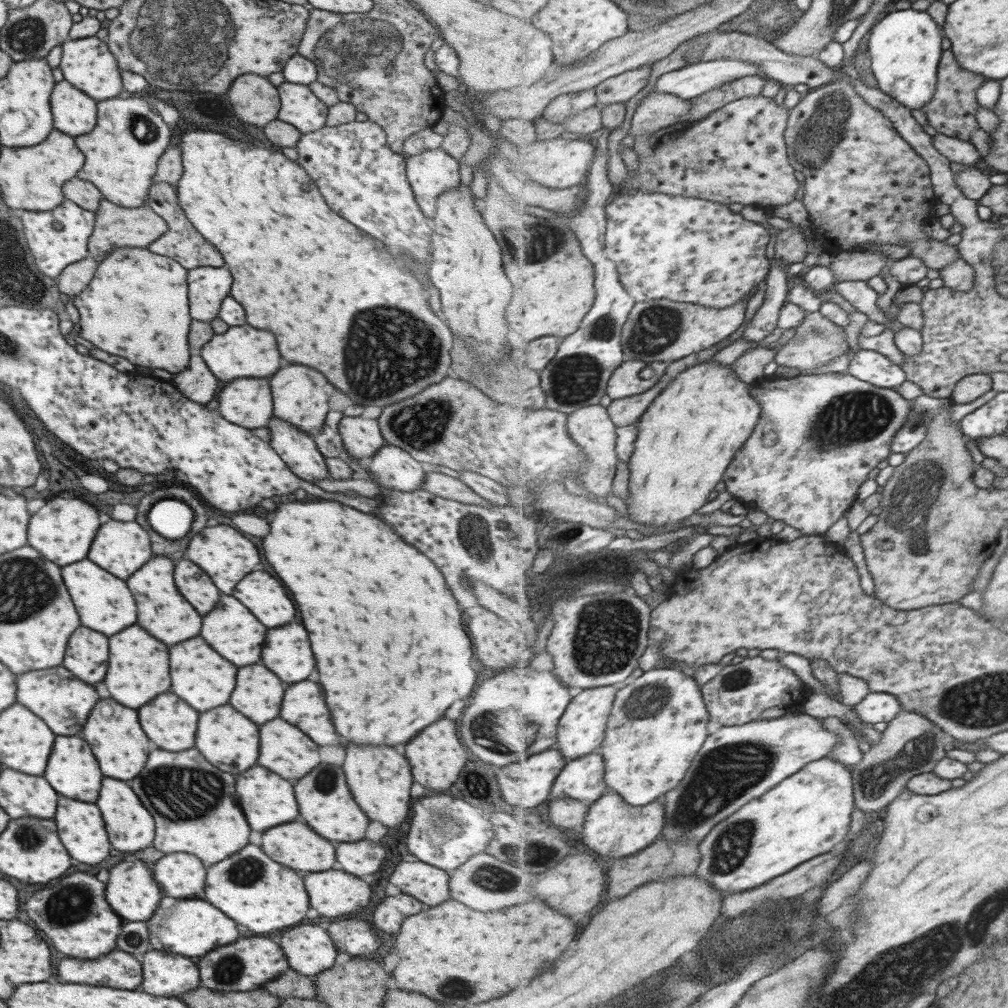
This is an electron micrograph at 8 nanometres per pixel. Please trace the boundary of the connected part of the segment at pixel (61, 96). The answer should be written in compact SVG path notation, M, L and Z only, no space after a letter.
M63 79L54 83L49 108L53 129L72 137L88 133L96 123L96 102Z

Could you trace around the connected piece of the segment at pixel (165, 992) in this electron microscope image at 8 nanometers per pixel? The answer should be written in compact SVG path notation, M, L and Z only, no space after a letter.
M151 950L138 957L143 982L139 990L155 996L173 996L197 988L197 968L191 958Z

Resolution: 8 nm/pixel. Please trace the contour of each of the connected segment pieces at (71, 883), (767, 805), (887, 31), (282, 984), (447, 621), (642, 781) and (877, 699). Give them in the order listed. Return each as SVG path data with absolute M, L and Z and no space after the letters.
M85 872L69 874L57 880L57 884L45 890L37 890L25 902L25 912L31 918L33 926L51 940L57 952L73 958L91 960L107 954L115 948L117 934L121 932L119 918L113 914L113 910L109 910L103 898L103 882Z
M825 757L804 766L799 773L781 782L781 786L773 788L763 798L749 802L745 810L739 810L735 816L729 816L717 826L717 830L713 828L701 842L702 861L696 873L724 894L731 890L743 892L763 886L765 882L787 874L803 862L843 846L843 838L851 830L855 810L855 788L851 769L851 766L841 764L841 761Z
M897 10L875 23L869 31L871 69L880 89L913 110L923 110L933 100L939 82L940 62L944 57L943 32L926 11Z
M287 970L277 980L267 982L265 990L269 994L275 994L280 1000L287 997L301 998L303 1000L314 999L316 994L313 977L297 974L293 970Z
M287 502L279 504L273 512L273 518L269 522L269 534L261 540L261 550L269 566L273 568L275 576L283 582L283 586L289 590L291 598L297 600L297 610L301 624L307 630L313 658L315 658L315 670L319 674L319 684L325 694L325 704L333 716L333 726L337 728L337 734L343 738L349 738L347 742L353 744L405 744L409 738L413 738L421 728L435 722L455 700L463 700L475 684L475 672L471 668L471 642L461 626L457 604L451 596L451 592L445 586L445 580L441 571L425 558L421 552L417 552L414 546L405 544L395 532L393 527L385 524L381 518L357 512L349 506L341 506L337 502Z
M665 667L644 671L640 677L633 680L631 679L626 684L623 684L623 687L618 689L616 702L612 710L612 716L608 722L604 745L601 745L600 749L597 751L600 752L605 759L605 780L608 782L609 790L619 793L629 804L632 804L633 806L645 806L659 798L664 798L669 794L669 792L676 789L681 784L681 781L683 781L687 776L688 770L691 768L691 764L693 764L695 758L700 754L699 750L701 750L705 745L705 742L708 741L710 736L709 730L707 730L709 719L712 718L708 709L708 703L706 703L704 699L702 686L696 680L695 676L687 676L687 674L683 674L680 668L676 669Z
M872 691L855 706L859 718L871 725L877 722L890 723L902 708L902 702L895 695L881 691Z

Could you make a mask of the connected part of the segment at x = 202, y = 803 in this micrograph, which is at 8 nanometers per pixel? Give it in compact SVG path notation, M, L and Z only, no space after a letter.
M195 748L181 752L165 752L165 750L149 752L143 770L137 774L137 778L129 780L129 788L135 792L135 796L141 800L145 810L149 810L151 816L159 814L167 816L167 820L203 816L213 806L221 804L225 796L235 794L233 776L213 768L209 762L205 762L205 758L201 758L201 754Z

